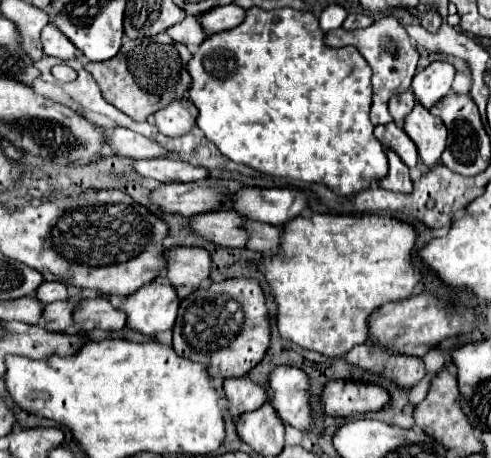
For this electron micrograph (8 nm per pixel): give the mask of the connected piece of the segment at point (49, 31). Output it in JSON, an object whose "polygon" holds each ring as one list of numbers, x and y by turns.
{"polygon":[[52,23,42,31,42,47,46,55,60,57,64,61,78,57,78,49,74,47,74,43,70,43,70,39,66,39,62,31,58,31,58,27,54,27]]}

